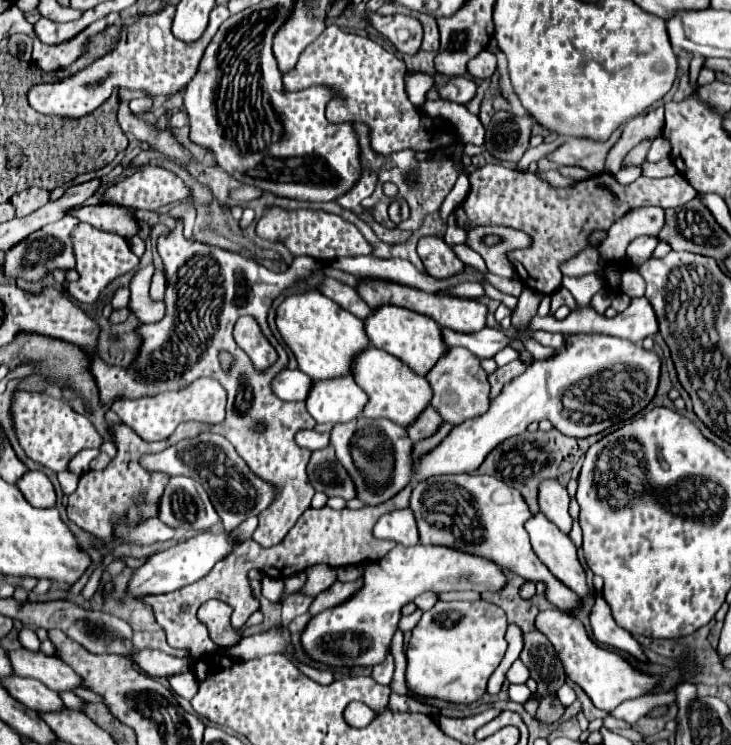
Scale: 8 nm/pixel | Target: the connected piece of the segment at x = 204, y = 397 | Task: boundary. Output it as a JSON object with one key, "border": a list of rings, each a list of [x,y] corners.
{"border":[[[199,378],[177,392],[161,392],[155,396],[145,396],[145,398],[135,398],[135,400],[119,398],[113,402],[111,408],[123,420],[123,424],[131,426],[141,438],[167,440],[173,434],[173,430],[181,422],[187,422],[187,420],[197,420],[197,422],[207,422],[207,424],[223,422],[225,402],[227,402],[227,394],[217,380]]]}

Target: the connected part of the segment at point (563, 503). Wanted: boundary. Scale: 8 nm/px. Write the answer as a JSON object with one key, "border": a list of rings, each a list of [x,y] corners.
{"border":[[[557,480],[543,482],[543,486],[539,486],[539,506],[547,520],[551,520],[561,532],[571,532],[573,520],[569,514],[569,494]]]}

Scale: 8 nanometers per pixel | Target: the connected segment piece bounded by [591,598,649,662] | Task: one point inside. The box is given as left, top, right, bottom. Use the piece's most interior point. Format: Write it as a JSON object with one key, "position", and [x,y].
{"position":[605,630]}

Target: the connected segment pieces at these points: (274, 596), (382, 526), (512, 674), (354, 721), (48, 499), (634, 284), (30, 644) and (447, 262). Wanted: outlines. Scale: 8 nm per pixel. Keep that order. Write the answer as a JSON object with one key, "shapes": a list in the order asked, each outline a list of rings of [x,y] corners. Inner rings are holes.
{"shapes":[[[[269,576],[263,578],[263,596],[271,602],[279,602],[283,598],[283,592],[285,592],[285,584],[283,580],[273,580]]],[[[409,508],[381,516],[373,528],[373,534],[383,540],[395,540],[397,544],[403,544],[403,546],[419,544],[415,518]]],[[[517,659],[509,672],[507,672],[507,680],[509,682],[515,682],[515,684],[521,684],[521,682],[527,682],[527,678],[530,677],[529,669],[523,664],[520,659]]],[[[351,702],[351,706],[345,708],[345,722],[349,722],[353,728],[365,728],[375,720],[375,716],[377,714],[363,702]]],[[[27,472],[19,482],[17,488],[25,496],[25,500],[35,508],[53,508],[55,506],[55,490],[49,478],[43,472]]],[[[628,268],[623,272],[619,290],[622,294],[627,294],[627,296],[643,296],[645,294],[643,278],[641,278],[637,268]]],[[[23,628],[23,630],[21,630],[21,634],[19,634],[19,640],[21,640],[23,648],[29,648],[31,652],[35,652],[35,650],[41,650],[41,642],[39,642],[37,634],[35,634],[33,630],[29,630],[29,628]]],[[[423,236],[417,243],[416,251],[425,264],[427,274],[437,280],[457,276],[465,270],[465,264],[457,260],[451,248],[445,246],[443,239],[437,236]]]]}

